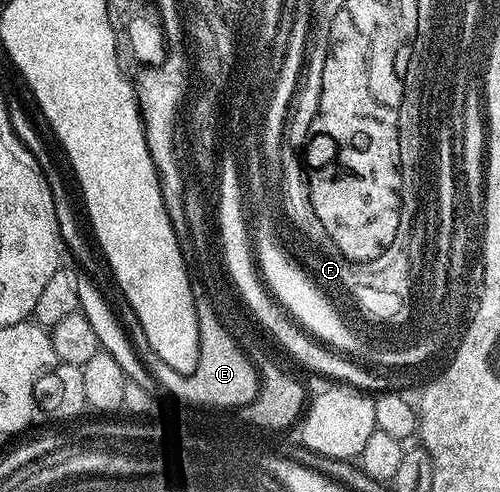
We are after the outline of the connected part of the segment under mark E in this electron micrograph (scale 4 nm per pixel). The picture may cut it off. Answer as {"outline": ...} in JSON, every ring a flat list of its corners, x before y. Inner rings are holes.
{"outline":[[203,294,194,301,198,319,198,365,185,377,181,393,190,400,209,401,215,404,240,404,258,394,259,377,255,361,246,357,235,335,225,328,218,317,215,301]]}

